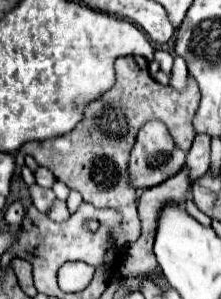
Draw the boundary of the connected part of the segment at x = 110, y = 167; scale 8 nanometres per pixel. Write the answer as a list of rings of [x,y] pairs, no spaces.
[[[124,56],[116,60],[116,84],[102,94],[100,98],[92,100],[84,108],[84,118],[76,124],[76,128],[62,136],[66,148],[50,148],[50,140],[44,142],[26,142],[20,150],[24,154],[32,154],[40,166],[52,170],[56,180],[64,182],[68,188],[74,188],[82,194],[84,202],[94,204],[96,208],[114,208],[124,216],[122,222],[122,240],[126,246],[134,244],[140,236],[140,220],[136,212],[136,190],[128,186],[128,154],[134,146],[136,132],[142,124],[152,118],[162,120],[178,148],[184,152],[190,150],[196,130],[192,126],[194,114],[200,104],[200,88],[192,76],[188,76],[186,88],[180,92],[176,88],[162,86],[160,82],[152,80],[148,74],[148,62],[138,60],[134,56]]]

